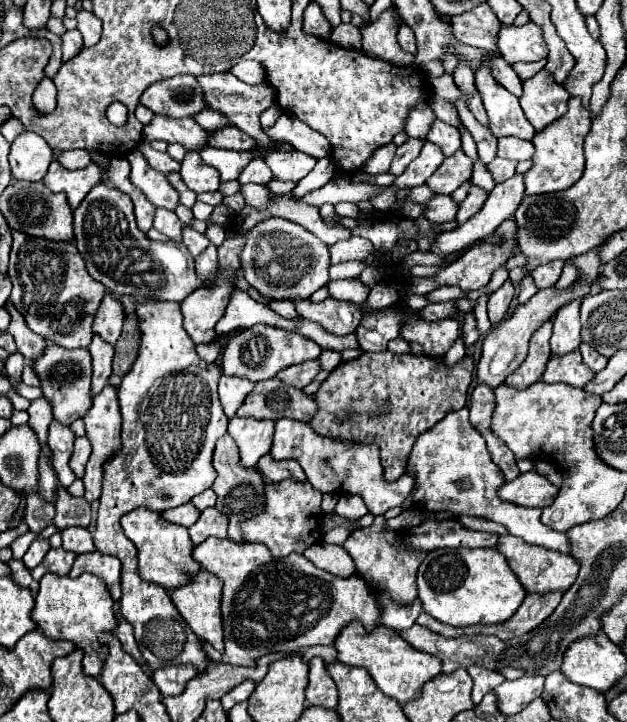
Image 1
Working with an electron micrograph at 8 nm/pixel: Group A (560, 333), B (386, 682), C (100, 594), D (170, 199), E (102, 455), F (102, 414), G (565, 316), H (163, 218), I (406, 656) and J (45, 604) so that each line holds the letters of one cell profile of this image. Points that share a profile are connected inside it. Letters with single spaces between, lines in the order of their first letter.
A G
B I
C J
D
E F
H

